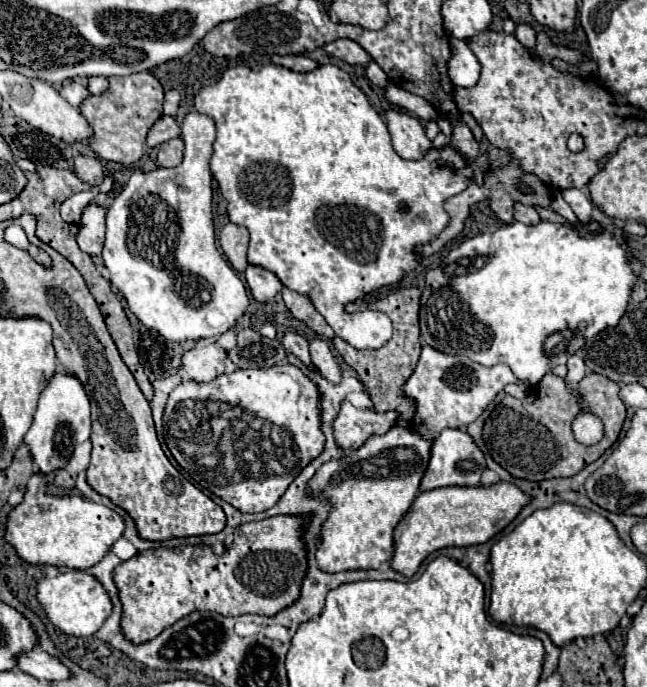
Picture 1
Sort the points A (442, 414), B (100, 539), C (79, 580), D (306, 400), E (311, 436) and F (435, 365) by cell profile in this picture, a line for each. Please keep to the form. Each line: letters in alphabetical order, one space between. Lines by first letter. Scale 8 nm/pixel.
A F
B
C
D E

